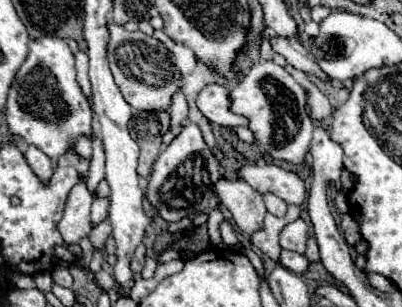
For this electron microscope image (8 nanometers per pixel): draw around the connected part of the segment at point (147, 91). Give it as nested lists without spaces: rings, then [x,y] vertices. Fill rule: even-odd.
[[[109,23],[109,43],[107,43],[107,59],[119,91],[123,99],[141,111],[161,111],[169,109],[171,95],[179,89],[179,69],[173,65],[169,51],[155,37],[147,37],[141,31],[127,31],[123,25]]]

